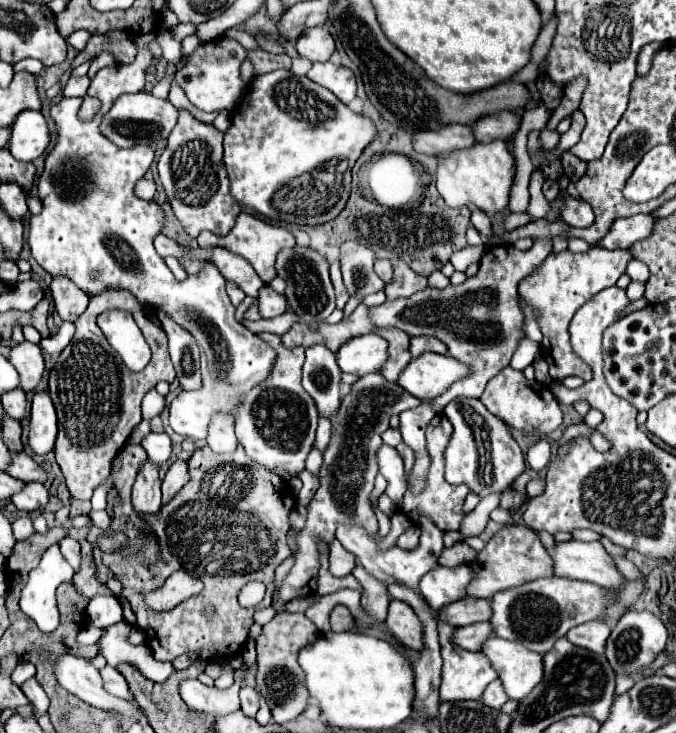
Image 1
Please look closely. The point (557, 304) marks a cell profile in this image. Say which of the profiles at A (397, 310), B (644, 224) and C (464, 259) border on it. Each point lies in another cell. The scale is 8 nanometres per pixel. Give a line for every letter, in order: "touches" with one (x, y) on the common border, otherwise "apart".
A: touches (531, 273)
B: touches (610, 249)
C: apart

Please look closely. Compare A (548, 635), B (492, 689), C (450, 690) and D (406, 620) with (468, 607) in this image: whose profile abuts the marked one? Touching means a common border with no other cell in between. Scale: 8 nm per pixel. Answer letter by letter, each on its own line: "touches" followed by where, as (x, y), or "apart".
A: touches (491, 609)
B: apart
C: touches (446, 623)
D: apart

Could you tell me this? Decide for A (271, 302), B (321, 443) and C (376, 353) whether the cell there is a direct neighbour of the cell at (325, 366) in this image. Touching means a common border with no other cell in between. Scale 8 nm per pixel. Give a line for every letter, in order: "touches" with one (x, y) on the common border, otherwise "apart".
A: apart
B: touches (326, 417)
C: touches (337, 363)

